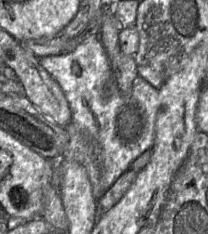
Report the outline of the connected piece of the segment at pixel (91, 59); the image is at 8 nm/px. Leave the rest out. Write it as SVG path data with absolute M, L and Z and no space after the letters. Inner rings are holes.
M84 34L72 51L42 57L40 64L62 88L70 105L72 122L97 141L101 153L101 183L108 190L131 163L154 144L156 116L160 107L158 89L137 75L130 92L119 91L98 34Z

